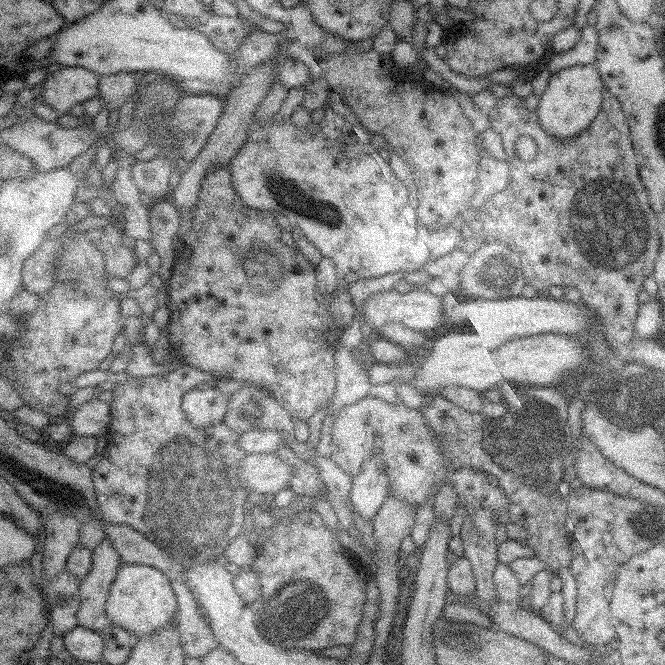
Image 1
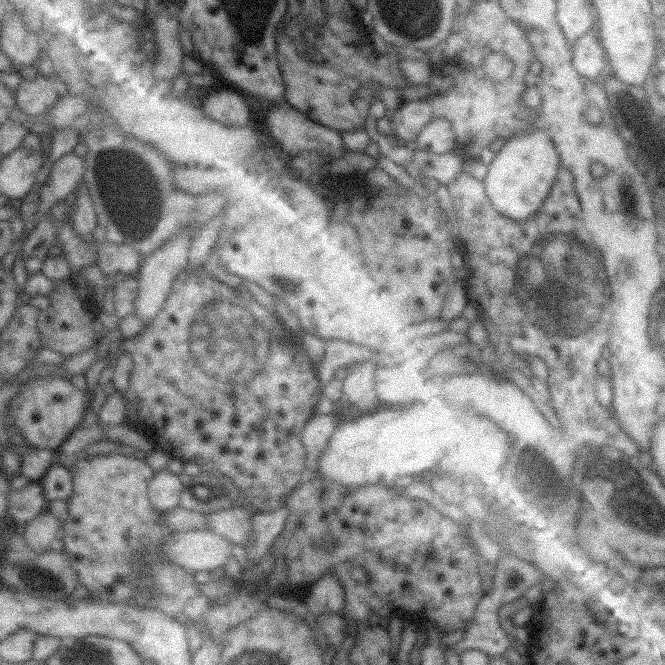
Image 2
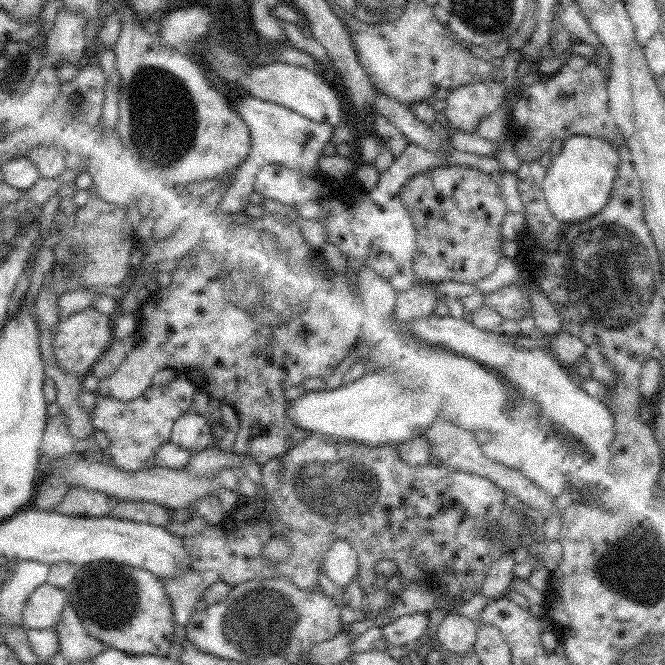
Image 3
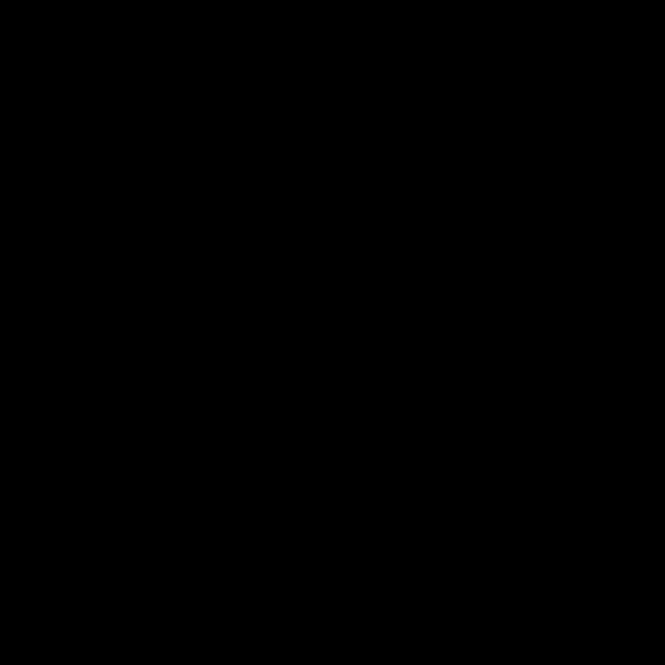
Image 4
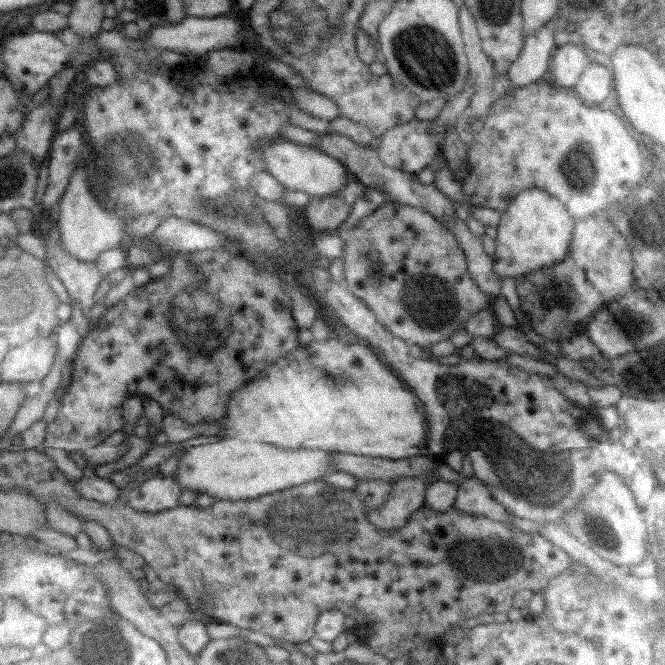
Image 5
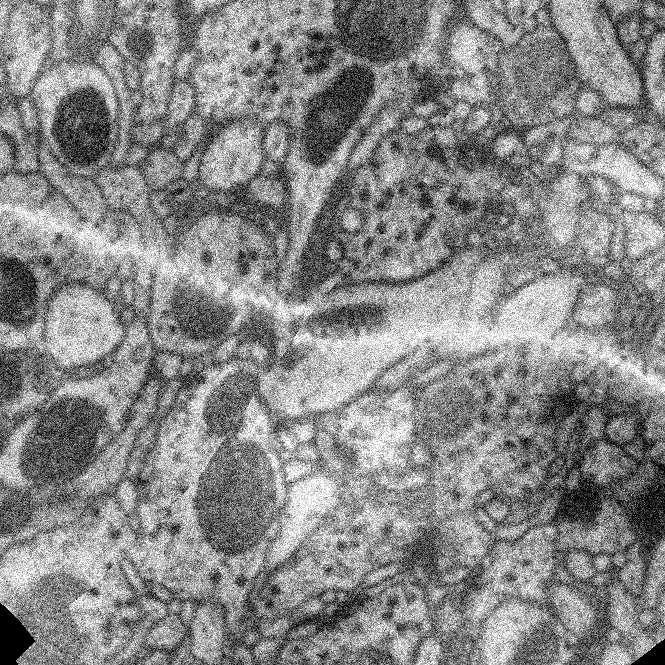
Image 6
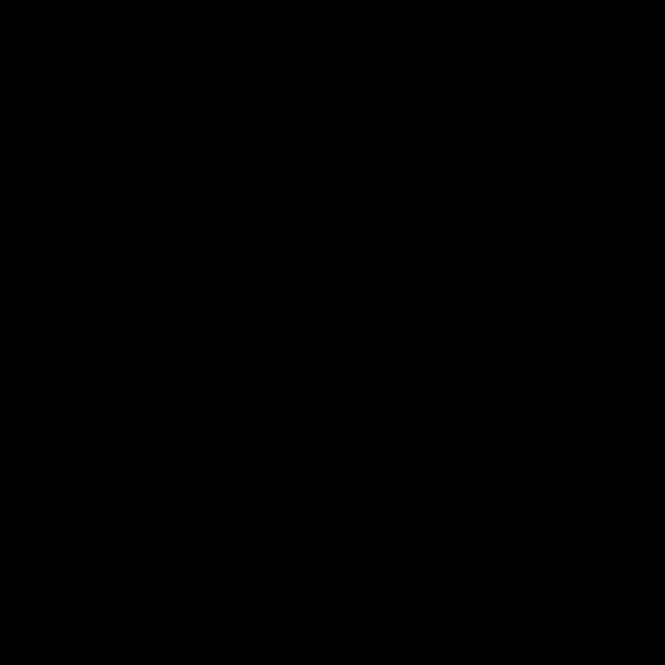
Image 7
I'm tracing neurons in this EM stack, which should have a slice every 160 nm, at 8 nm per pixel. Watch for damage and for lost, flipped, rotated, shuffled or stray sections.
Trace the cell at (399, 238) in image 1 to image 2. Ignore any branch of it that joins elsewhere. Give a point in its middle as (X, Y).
(338, 290)

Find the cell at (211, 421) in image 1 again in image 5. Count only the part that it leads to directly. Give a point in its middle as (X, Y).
(158, 494)

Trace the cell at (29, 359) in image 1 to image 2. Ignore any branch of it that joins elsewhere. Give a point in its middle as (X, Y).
(49, 411)

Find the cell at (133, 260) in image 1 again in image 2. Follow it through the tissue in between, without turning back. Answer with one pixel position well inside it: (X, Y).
(67, 327)

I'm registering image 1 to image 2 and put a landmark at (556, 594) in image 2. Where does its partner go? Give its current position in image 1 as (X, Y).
(577, 491)

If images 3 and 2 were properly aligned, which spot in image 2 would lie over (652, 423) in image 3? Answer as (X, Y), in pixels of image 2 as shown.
(613, 425)

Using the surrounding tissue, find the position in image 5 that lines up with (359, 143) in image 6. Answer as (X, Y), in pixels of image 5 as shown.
(225, 248)

